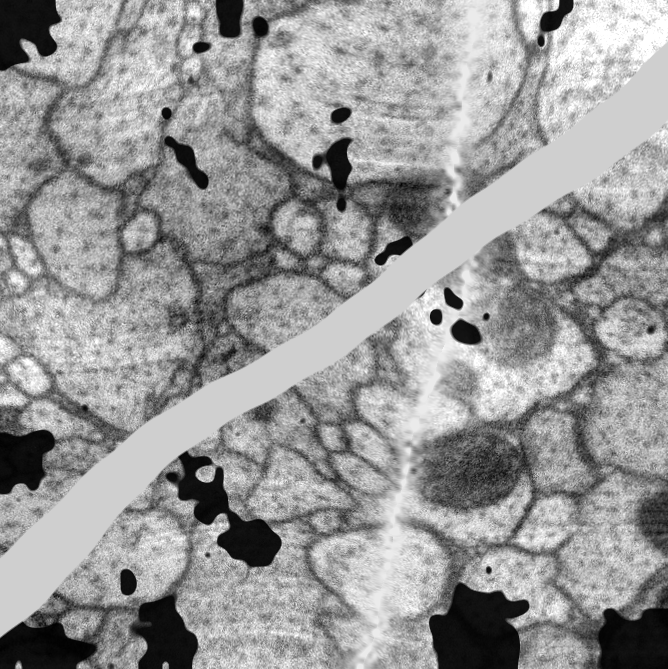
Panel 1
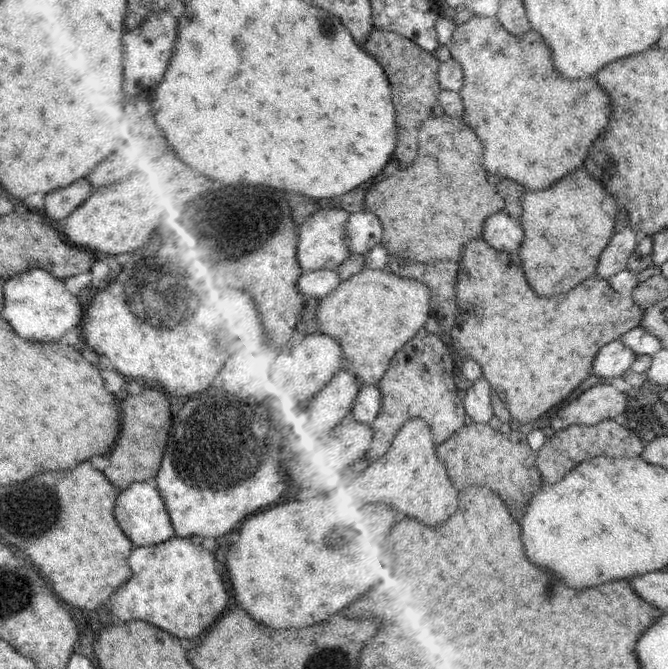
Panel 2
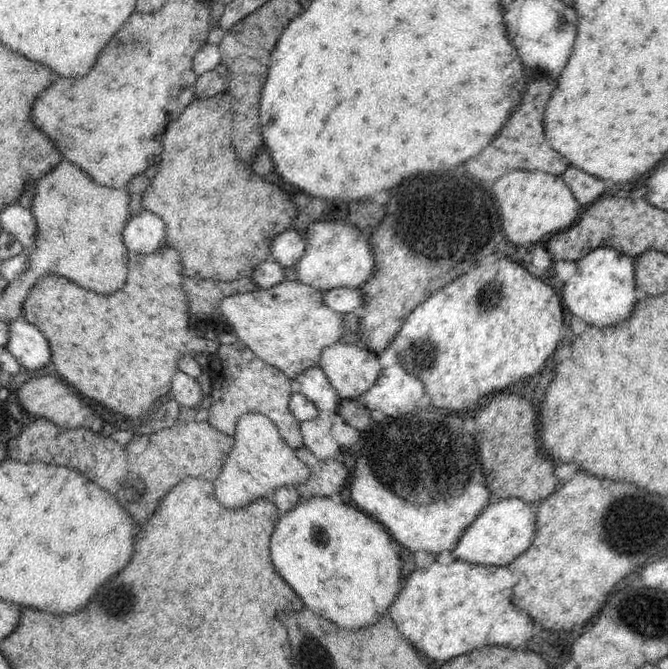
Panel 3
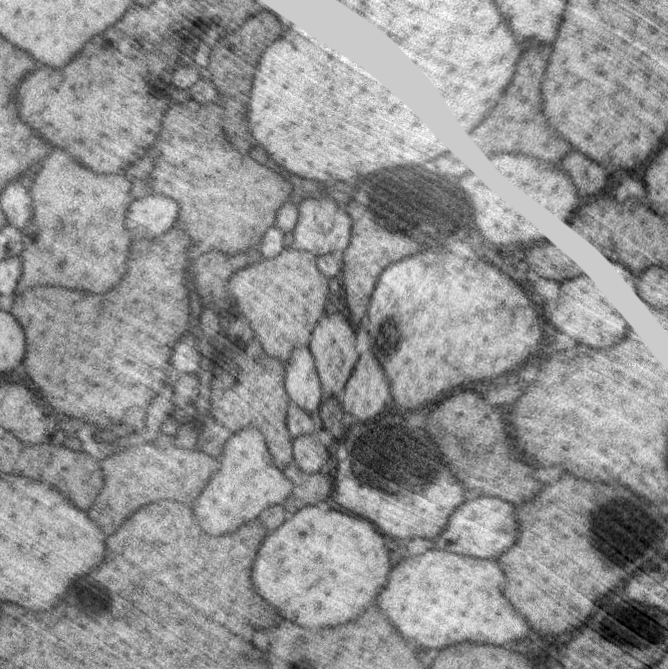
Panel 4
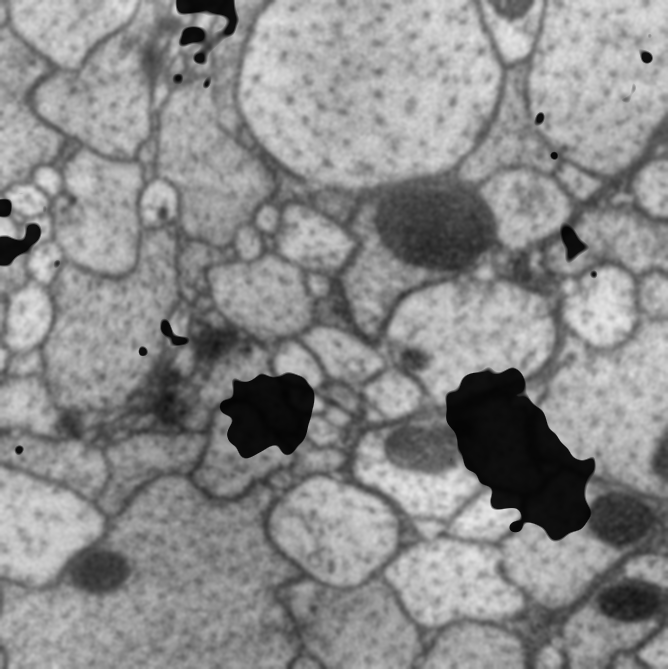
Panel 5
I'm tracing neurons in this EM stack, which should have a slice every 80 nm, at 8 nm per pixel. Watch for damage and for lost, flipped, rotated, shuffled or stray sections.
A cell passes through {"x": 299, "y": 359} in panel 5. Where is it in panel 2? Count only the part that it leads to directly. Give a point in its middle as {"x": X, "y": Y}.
{"x": 328, "y": 408}

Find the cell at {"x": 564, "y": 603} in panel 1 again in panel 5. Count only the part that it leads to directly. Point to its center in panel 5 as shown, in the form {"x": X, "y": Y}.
{"x": 438, "y": 579}

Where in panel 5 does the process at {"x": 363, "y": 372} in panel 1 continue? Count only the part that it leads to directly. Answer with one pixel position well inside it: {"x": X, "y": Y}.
{"x": 271, "y": 300}

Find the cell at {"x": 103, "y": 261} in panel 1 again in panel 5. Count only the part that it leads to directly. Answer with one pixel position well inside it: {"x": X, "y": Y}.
{"x": 99, "y": 219}

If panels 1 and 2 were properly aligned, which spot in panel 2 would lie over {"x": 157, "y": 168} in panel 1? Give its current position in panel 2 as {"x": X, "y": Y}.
{"x": 483, "y": 179}

